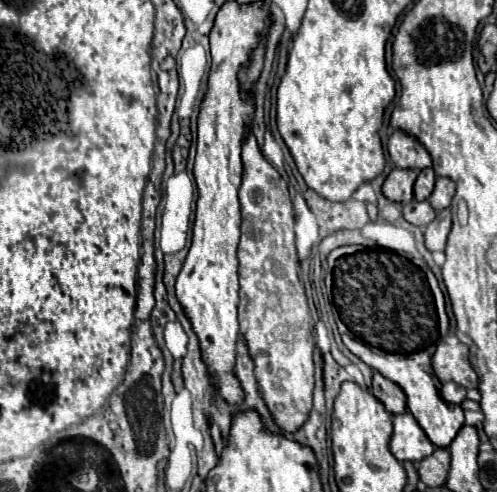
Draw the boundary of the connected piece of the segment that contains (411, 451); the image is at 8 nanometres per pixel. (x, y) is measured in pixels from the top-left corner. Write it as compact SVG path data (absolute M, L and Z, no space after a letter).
M404 411L392 415L392 423L394 433L390 439L390 451L398 461L420 461L434 451L432 441L426 437L412 413Z

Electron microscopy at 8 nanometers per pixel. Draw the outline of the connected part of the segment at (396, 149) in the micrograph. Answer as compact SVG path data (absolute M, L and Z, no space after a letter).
M396 129L392 133L392 137L388 139L388 153L396 167L420 171L420 169L432 165L430 153L424 149L424 145L416 137L412 137L400 129Z

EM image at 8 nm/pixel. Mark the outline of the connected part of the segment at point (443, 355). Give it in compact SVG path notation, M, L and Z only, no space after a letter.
M442 341L432 357L434 373L440 381L454 381L466 389L478 387L478 375L470 367L468 347L464 343L446 343Z

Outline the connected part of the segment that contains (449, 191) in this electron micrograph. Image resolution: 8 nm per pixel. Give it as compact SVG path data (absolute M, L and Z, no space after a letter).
M438 177L438 179L436 179L436 185L434 185L434 191L432 191L432 195L428 197L430 205L432 205L436 211L442 211L442 209L450 207L452 197L454 197L454 191L456 191L454 187L456 187L456 185L454 185L454 181L452 181L450 177Z

